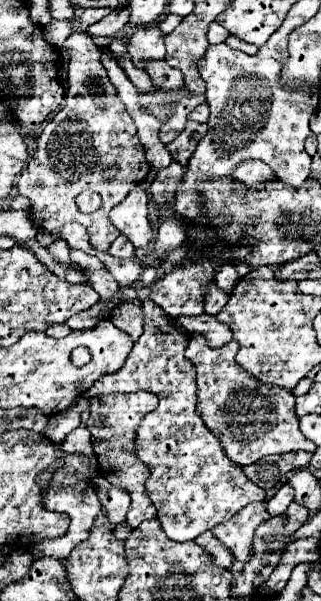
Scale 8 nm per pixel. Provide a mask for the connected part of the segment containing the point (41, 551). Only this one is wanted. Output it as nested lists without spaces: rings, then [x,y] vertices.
[[[81,482],[73,488],[51,488],[47,492],[45,502],[43,502],[45,508],[55,510],[55,512],[67,512],[67,516],[71,518],[71,524],[63,538],[47,540],[35,546],[33,548],[35,558],[53,556],[53,558],[65,560],[77,544],[89,538],[93,522],[97,514],[101,512],[101,504],[97,496],[83,496],[85,490],[87,490],[87,484]]]

